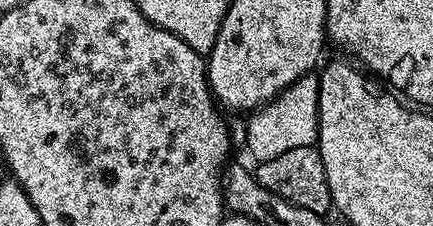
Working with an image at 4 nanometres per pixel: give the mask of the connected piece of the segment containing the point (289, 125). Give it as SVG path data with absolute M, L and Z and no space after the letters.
M314 75L302 77L289 85L279 97L273 97L265 105L249 114L250 122L246 125L246 149L254 156L255 162L276 159L276 155L284 155L284 151L292 151L295 147L314 145L318 139L318 78Z

